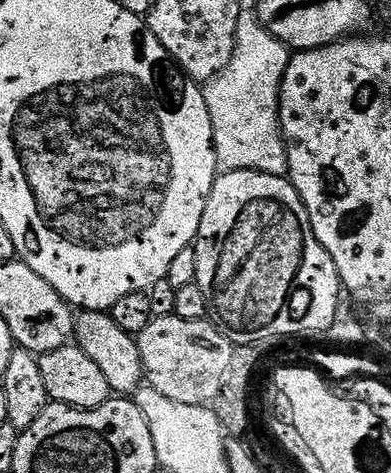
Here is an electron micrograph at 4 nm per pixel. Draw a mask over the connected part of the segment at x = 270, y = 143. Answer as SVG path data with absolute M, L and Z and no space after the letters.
M243 17L238 20L238 39L234 42L232 61L205 88L206 115L210 118L210 135L214 138L214 155L223 172L261 171L263 175L285 176L288 160L280 134L280 88L292 51L285 43L275 39L257 18L254 19Z

